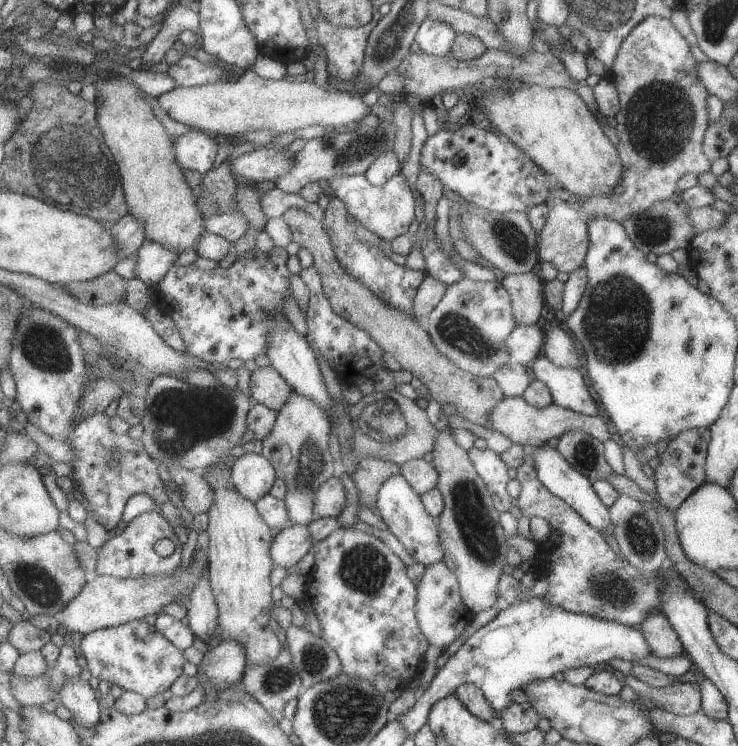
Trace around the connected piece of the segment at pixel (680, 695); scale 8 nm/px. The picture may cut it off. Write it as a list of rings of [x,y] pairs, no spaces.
[[[621,659],[608,660],[604,663],[619,674],[622,682],[641,698],[648,698],[656,707],[676,715],[692,715],[701,710],[701,695],[697,683],[673,683],[663,687],[652,687],[639,682],[631,676],[630,666]]]

